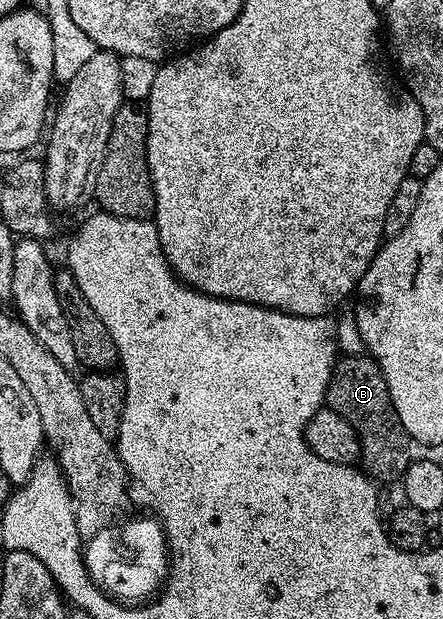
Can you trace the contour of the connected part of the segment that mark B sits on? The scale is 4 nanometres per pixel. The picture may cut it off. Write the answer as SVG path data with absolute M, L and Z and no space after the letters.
M367 354L341 355L332 368L326 404L338 414L342 414L342 418L346 418L350 426L354 426L360 439L359 463L363 471L381 485L392 484L395 480L397 483L410 463L410 437L398 418L398 410L394 410L386 378L376 361Z

